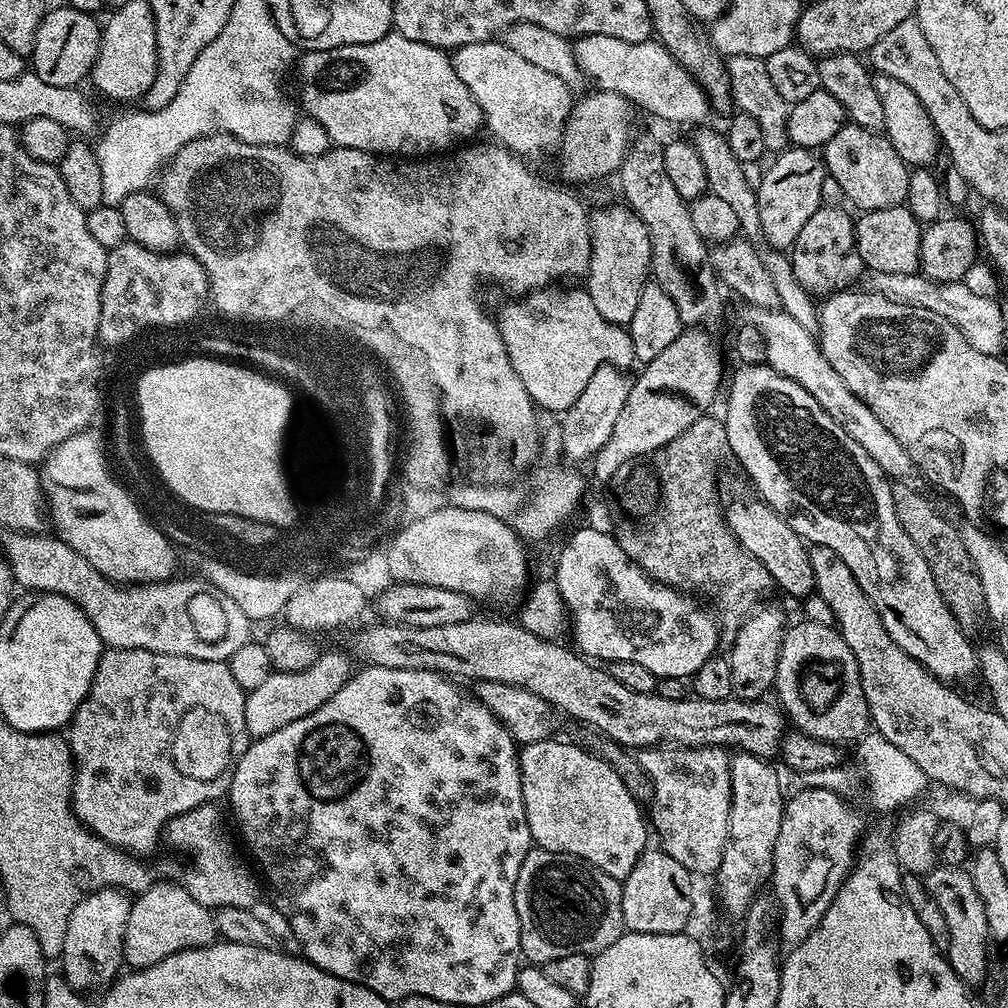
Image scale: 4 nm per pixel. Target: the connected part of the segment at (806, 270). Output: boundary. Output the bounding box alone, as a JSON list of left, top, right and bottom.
[790,206,865,298]

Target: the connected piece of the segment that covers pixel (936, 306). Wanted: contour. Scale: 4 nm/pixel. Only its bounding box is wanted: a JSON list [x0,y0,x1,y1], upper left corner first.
[866,272,1004,356]

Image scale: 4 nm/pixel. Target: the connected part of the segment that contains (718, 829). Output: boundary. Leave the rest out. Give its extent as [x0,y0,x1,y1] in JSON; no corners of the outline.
[638,746,732,877]

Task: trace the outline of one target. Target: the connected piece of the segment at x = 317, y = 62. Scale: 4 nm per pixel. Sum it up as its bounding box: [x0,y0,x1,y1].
[295,30,484,158]

